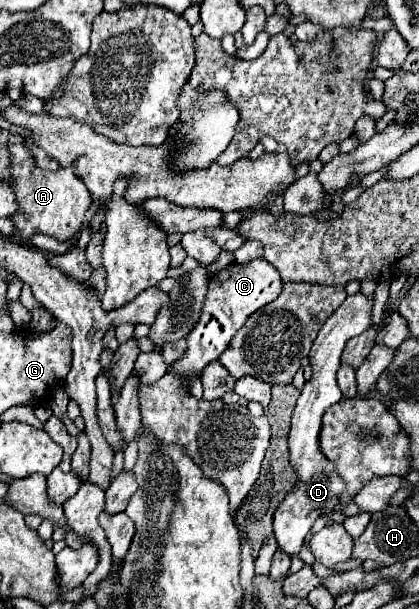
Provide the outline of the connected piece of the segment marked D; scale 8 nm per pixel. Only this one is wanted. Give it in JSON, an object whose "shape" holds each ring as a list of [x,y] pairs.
{"shape":[[[363,294],[347,296],[345,302],[331,314],[331,318],[327,318],[309,352],[313,374],[311,380],[307,380],[301,390],[301,396],[293,410],[291,430],[289,430],[289,464],[297,472],[297,486],[291,494],[285,496],[285,500],[279,504],[273,516],[273,532],[277,544],[287,554],[299,554],[305,536],[309,534],[315,520],[319,516],[333,514],[337,510],[339,496],[345,492],[345,482],[337,474],[335,464],[319,450],[319,430],[321,430],[321,418],[327,412],[327,408],[331,408],[335,402],[343,398],[335,380],[337,368],[341,364],[339,356],[347,340],[353,338],[355,334],[361,334],[371,324],[371,306],[373,300],[365,298]]]}

